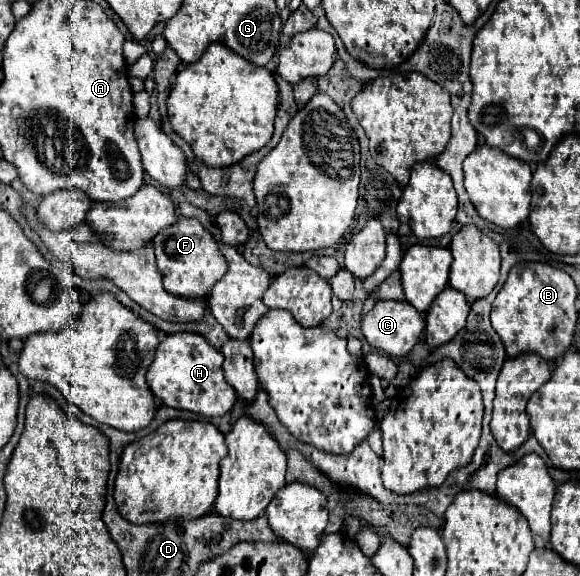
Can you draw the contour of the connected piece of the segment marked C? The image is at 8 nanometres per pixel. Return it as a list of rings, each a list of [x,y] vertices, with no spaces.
[[[377,300],[375,306],[361,320],[361,332],[365,340],[373,348],[379,348],[389,356],[399,356],[399,358],[409,354],[409,350],[417,344],[423,328],[425,328],[423,316],[409,302],[395,302],[395,300]]]

